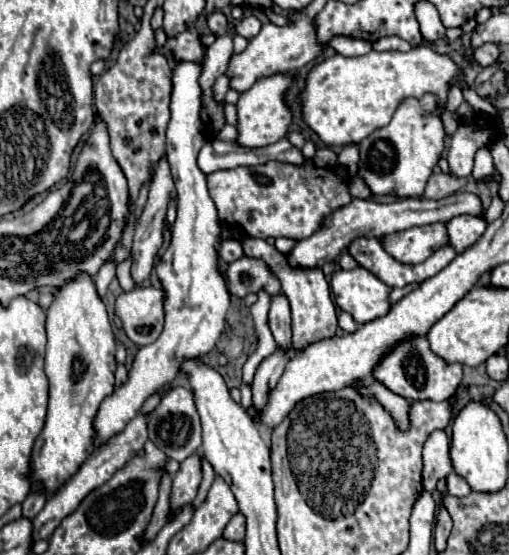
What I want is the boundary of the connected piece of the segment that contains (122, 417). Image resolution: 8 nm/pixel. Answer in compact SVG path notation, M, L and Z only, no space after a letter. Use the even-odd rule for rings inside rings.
M179 61L173 67L173 91L171 91L171 121L167 127L167 161L177 187L177 221L173 225L173 239L169 249L159 259L155 271L165 289L165 327L159 339L137 351L133 365L127 373L127 381L115 387L115 391L105 397L97 417L93 421L95 439L93 445L99 449L121 433L127 423L141 413L143 403L163 391L179 375L183 361L197 359L215 349L219 335L223 333L229 311L229 293L225 279L217 269L217 249L221 223L217 219L217 209L209 197L205 173L197 167L197 153L207 141L207 133L199 119L201 111L201 87L197 83L201 65Z

